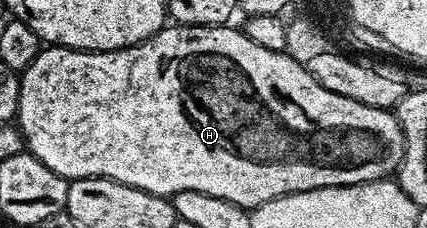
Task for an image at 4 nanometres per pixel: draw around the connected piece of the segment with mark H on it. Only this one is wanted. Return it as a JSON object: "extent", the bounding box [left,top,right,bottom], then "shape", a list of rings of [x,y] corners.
{"extent":[16,24,406,210],"shape":[[[179,24],[159,27],[156,35],[131,48],[118,48],[114,52],[82,52],[78,48],[61,46],[43,47],[42,53],[20,76],[20,102],[16,127],[22,134],[25,147],[30,148],[33,159],[44,162],[48,170],[60,174],[68,182],[73,180],[102,177],[127,184],[152,195],[172,198],[177,192],[203,192],[216,198],[224,198],[236,206],[253,210],[269,200],[291,196],[297,192],[311,192],[317,188],[343,188],[353,184],[367,184],[373,180],[385,180],[397,173],[402,164],[406,139],[397,115],[393,111],[364,106],[364,102],[352,102],[344,94],[332,94],[324,90],[316,78],[307,70],[300,59],[293,60],[289,51],[277,52],[256,46],[245,31],[238,32],[231,26],[208,24]]]}

